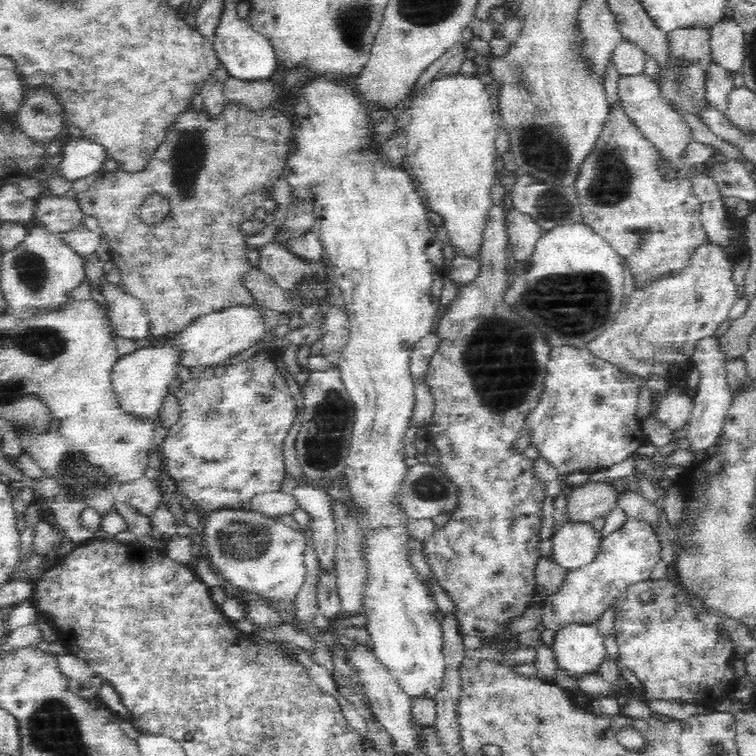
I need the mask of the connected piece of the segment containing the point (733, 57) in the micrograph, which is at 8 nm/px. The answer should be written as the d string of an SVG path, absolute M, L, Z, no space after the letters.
M730 15L709 30L709 47L714 64L733 75L741 72L745 60L744 33Z

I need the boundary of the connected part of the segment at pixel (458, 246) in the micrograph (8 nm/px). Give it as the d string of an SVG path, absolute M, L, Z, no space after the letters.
M452 74L424 86L424 90L409 105L412 112L408 125L404 165L412 174L425 206L442 217L442 225L448 233L449 244L454 247L455 256L464 258L477 258L481 253L488 214L494 206L490 192L498 182L501 167L494 144L498 135L495 106L485 87L484 78L477 74L473 76Z

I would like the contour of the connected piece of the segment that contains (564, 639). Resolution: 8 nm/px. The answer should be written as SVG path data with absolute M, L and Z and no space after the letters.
M597 623L589 625L568 625L562 630L556 631L556 640L551 645L559 668L562 668L574 677L582 677L586 674L596 673L607 653L604 645L604 637L599 633Z

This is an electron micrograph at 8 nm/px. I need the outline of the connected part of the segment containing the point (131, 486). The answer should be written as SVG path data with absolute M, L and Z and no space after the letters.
M145 476L115 486L113 498L139 507L140 512L149 517L156 512L158 505L162 502L156 481Z

